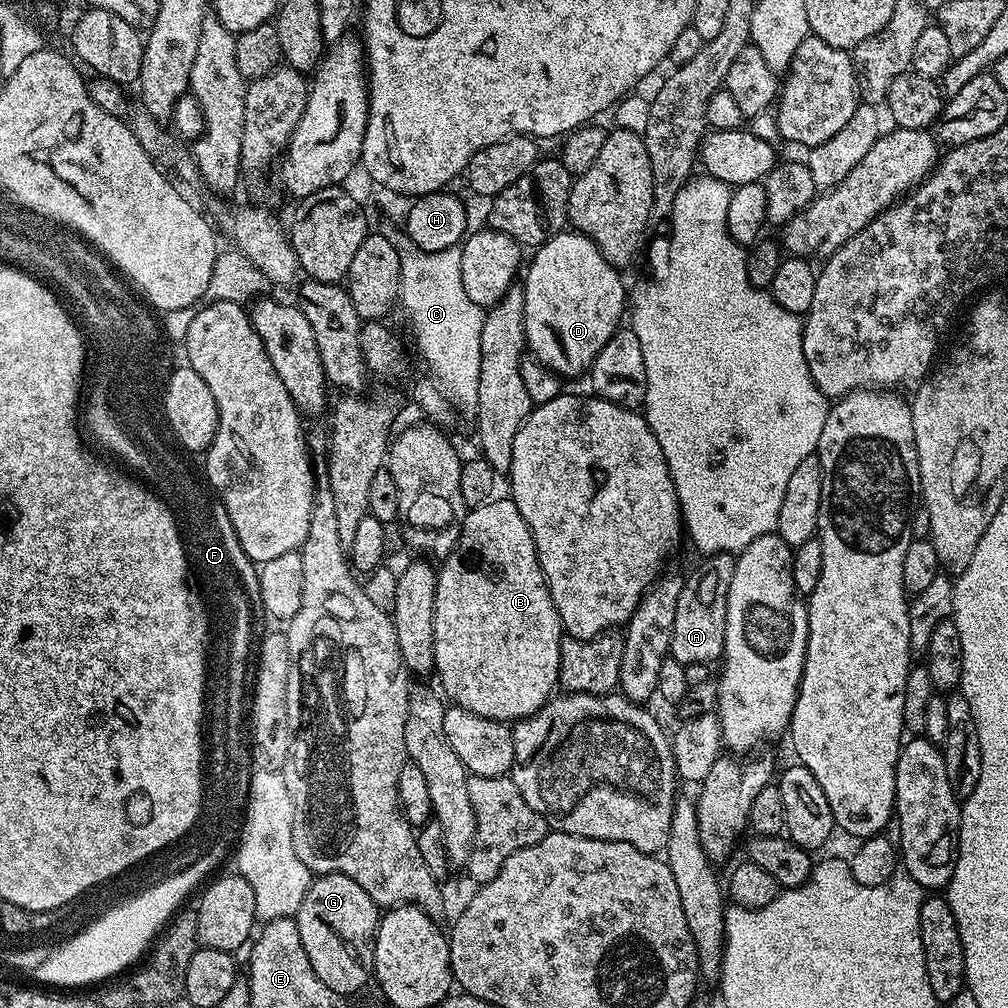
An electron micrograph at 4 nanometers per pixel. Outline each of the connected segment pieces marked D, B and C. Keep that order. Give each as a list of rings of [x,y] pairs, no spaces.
[[[561,230],[556,235],[545,241],[544,244],[537,247],[531,254],[532,261],[527,261],[526,271],[522,276],[522,287],[524,290],[524,342],[527,351],[535,356],[561,378],[567,376],[580,376],[589,371],[592,366],[592,360],[598,358],[598,350],[602,350],[602,346],[606,346],[606,342],[610,342],[610,338],[621,327],[620,319],[626,316],[626,288],[624,292],[624,280],[618,269],[610,262],[606,262],[606,258],[598,250],[598,246],[588,236],[584,236],[581,232],[575,230]]]
[[[493,498],[485,504],[469,507],[468,512],[464,515],[464,525],[460,531],[458,542],[452,551],[443,557],[436,577],[438,578],[438,590],[434,594],[434,662],[436,663],[434,672],[435,675],[440,675],[440,684],[444,687],[445,692],[443,695],[455,707],[465,708],[482,718],[491,720],[515,722],[526,716],[534,715],[539,708],[548,703],[558,688],[562,629],[558,610],[554,606],[554,598],[548,589],[544,571],[540,569],[540,559],[536,553],[536,543],[532,537],[532,531],[528,529],[528,523],[522,518],[516,503],[510,498],[504,498],[504,500]]]
[[[365,203],[363,205],[364,209],[364,217],[366,218],[366,222],[368,223],[369,229],[373,233],[379,234],[387,238],[387,240],[392,243],[395,249],[398,250],[398,262],[399,262],[399,278],[400,278],[400,302],[408,314],[408,318],[410,320],[410,324],[412,326],[412,334],[414,336],[414,340],[423,356],[426,360],[427,364],[430,366],[432,372],[431,375],[435,378],[436,382],[441,387],[441,392],[445,397],[453,404],[453,407],[459,413],[468,414],[468,416],[475,415],[477,410],[477,402],[478,402],[478,379],[481,378],[481,336],[482,336],[482,322],[484,321],[484,313],[485,309],[478,307],[476,303],[471,301],[470,296],[466,294],[466,288],[462,283],[462,268],[461,268],[461,250],[458,246],[447,247],[446,250],[438,250],[438,251],[424,251],[420,247],[415,246],[413,240],[410,239],[407,232],[403,230],[401,225],[396,224],[396,227],[391,224],[390,221],[384,220],[384,216],[379,212],[378,209],[375,208],[372,204]]]

